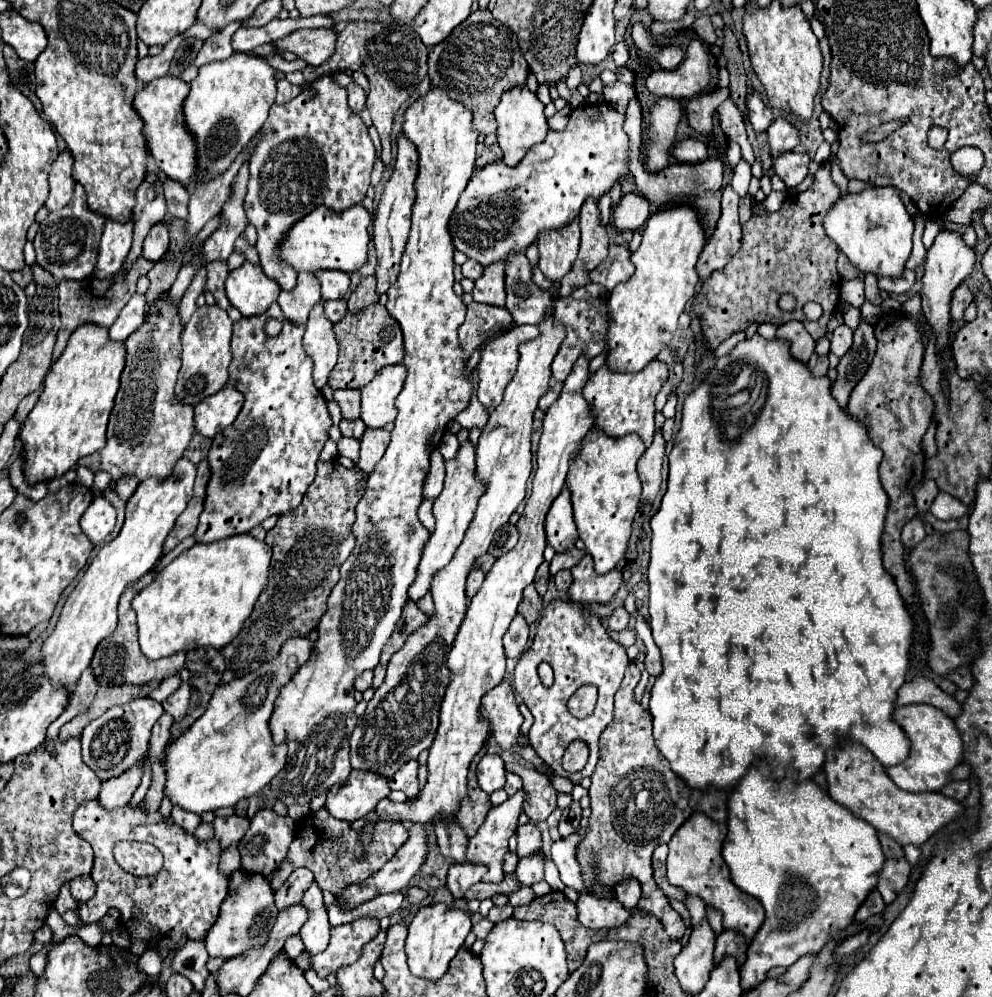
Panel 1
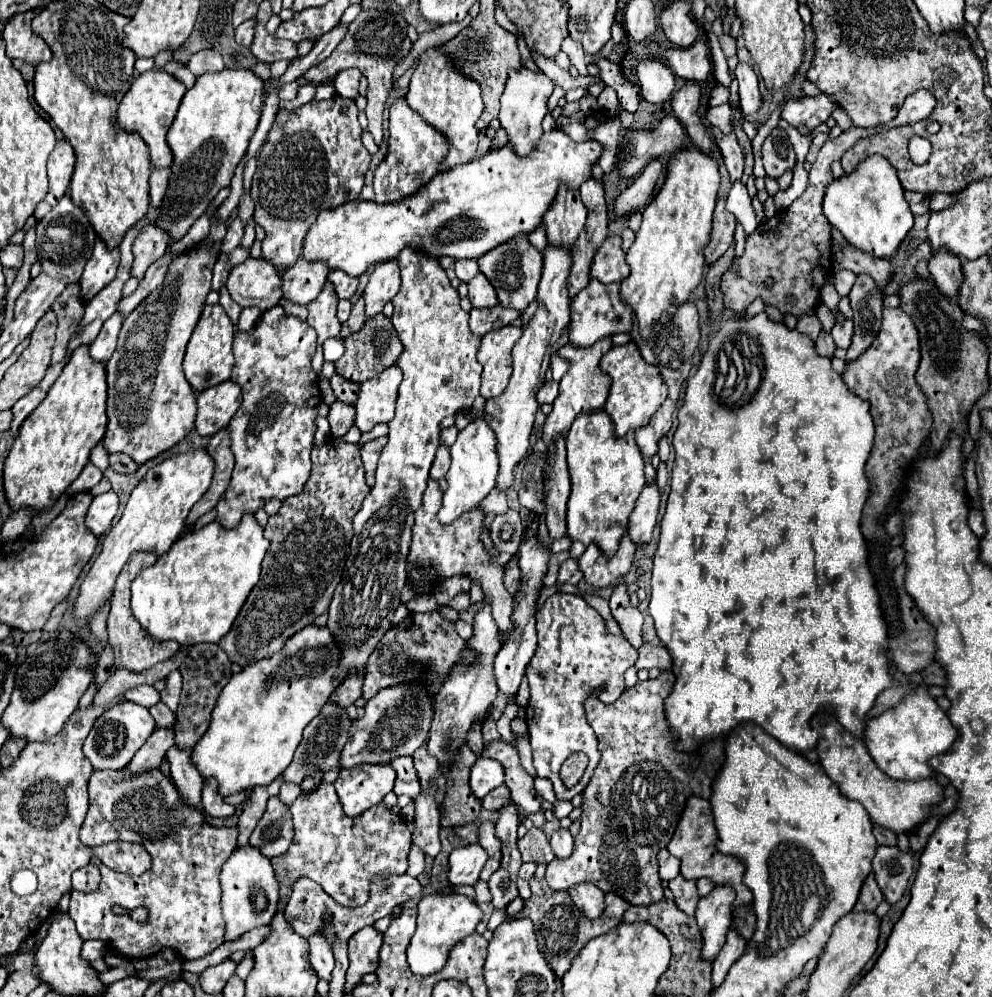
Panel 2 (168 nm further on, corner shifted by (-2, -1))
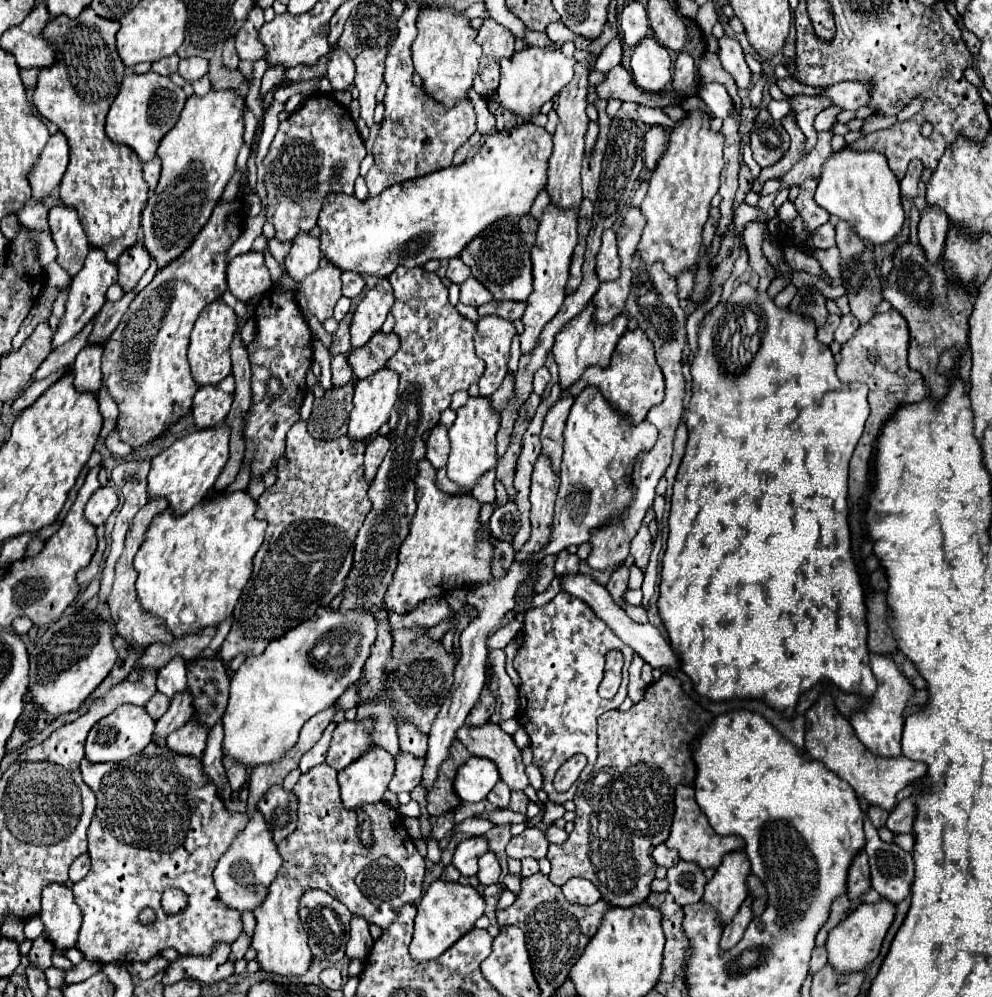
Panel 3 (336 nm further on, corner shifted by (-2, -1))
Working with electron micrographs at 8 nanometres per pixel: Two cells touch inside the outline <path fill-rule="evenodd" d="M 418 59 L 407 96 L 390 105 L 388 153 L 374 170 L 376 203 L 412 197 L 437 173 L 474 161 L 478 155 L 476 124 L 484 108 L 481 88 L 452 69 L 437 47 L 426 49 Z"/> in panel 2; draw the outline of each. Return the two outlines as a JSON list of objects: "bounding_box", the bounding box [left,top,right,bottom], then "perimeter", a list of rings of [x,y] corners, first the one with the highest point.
[{"bounding_box":[404,47,484,172],"perimeter":[[[437,47],[426,49],[418,59],[409,92],[404,98],[410,109],[446,139],[449,150],[441,161],[440,172],[474,161],[478,155],[479,132],[476,124],[484,108],[481,88],[475,81],[452,69]]]},{"bounding_box":[372,98,449,204],"perimeter":[[[399,98],[390,106],[388,153],[374,170],[372,185],[374,201],[382,204],[403,201],[428,185],[440,173],[441,161],[449,150],[445,137],[410,109],[405,98]]]}]

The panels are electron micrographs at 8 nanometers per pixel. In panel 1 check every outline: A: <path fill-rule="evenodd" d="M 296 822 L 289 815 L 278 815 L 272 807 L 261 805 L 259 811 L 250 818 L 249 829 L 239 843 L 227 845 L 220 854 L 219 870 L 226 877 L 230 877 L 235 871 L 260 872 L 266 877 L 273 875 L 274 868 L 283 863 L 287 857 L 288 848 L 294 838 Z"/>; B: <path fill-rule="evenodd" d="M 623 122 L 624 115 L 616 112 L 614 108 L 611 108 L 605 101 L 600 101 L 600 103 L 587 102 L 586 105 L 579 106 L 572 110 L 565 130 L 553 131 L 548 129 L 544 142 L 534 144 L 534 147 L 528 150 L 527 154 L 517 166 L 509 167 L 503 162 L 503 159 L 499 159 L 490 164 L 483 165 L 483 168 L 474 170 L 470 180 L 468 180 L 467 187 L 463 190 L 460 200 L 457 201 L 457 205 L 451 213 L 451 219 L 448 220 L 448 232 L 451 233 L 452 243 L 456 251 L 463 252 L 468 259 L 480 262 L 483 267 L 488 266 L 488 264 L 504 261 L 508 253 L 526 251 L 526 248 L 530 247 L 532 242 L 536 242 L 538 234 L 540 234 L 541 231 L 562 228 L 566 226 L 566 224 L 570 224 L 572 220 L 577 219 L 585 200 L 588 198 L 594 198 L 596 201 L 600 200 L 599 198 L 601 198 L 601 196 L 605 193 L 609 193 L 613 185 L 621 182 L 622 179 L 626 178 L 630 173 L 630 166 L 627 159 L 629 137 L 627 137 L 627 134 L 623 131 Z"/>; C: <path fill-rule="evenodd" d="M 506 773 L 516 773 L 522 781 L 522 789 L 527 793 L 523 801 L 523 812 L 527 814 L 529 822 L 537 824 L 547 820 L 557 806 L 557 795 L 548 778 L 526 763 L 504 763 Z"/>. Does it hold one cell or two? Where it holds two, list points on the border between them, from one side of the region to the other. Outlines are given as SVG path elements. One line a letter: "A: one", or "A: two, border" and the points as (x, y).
A: two, border (238, 843), (239, 868), (241, 870)
B: one
C: one

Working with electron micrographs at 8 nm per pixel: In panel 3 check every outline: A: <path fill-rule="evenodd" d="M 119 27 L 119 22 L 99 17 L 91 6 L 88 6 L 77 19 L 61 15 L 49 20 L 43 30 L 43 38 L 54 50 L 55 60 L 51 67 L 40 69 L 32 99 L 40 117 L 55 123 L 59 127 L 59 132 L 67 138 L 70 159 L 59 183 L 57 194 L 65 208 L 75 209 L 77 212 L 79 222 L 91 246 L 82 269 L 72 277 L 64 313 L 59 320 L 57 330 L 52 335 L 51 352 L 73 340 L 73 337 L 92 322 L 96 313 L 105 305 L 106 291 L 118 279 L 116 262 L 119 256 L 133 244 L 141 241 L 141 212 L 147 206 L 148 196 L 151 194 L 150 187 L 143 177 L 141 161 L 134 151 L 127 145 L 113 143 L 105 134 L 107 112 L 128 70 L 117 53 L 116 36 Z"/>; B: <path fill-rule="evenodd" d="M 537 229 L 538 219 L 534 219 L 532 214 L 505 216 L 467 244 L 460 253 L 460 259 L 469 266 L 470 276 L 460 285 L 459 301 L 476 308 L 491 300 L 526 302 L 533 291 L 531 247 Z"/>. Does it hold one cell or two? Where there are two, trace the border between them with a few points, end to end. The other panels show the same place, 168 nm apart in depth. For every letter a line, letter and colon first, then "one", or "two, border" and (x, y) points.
A: two, border (91, 248), (99, 248), (105, 257), (115, 264)
B: two, border (470, 276), (472, 275), (478, 280), (493, 299)

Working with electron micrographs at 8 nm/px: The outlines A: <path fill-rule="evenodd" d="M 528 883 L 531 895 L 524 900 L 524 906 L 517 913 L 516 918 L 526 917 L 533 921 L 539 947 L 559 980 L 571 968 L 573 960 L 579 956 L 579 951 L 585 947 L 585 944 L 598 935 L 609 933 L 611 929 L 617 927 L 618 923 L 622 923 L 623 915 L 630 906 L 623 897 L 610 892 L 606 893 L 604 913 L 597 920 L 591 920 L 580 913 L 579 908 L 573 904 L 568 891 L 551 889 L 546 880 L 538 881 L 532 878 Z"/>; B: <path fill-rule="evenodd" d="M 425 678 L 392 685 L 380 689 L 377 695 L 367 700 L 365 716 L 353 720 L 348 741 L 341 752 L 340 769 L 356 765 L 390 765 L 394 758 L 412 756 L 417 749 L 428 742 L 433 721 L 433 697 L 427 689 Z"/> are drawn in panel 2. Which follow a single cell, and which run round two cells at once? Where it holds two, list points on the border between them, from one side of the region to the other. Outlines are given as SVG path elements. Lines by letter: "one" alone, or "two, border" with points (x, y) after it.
A: one
B: one

